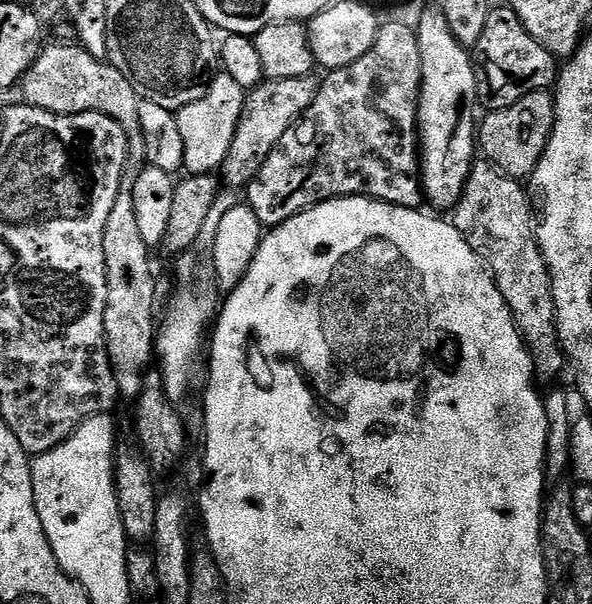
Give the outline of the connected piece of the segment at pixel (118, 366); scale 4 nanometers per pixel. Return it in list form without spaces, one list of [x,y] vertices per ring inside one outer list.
[[[129,191],[118,193],[115,207],[111,207],[111,215],[107,215],[107,227],[103,231],[103,259],[107,275],[107,307],[103,315],[103,331],[105,332],[105,350],[109,353],[109,363],[113,367],[113,375],[117,379],[117,392],[122,398],[136,399],[147,381],[145,368],[155,361],[155,323],[153,325],[153,308],[159,304],[156,295],[155,270],[149,262],[151,247],[143,243],[143,235],[139,235],[139,227],[135,224],[135,207],[133,194]]]

